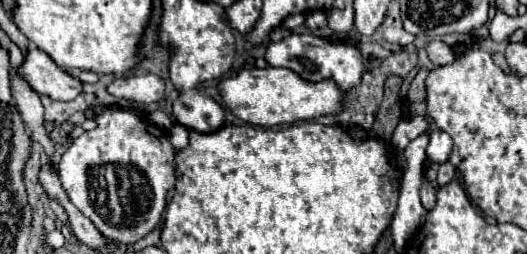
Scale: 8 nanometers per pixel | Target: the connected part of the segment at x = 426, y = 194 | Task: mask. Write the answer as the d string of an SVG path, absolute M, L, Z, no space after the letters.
M423 182L423 186L421 186L421 204L427 212L431 212L435 208L435 188L429 182Z

